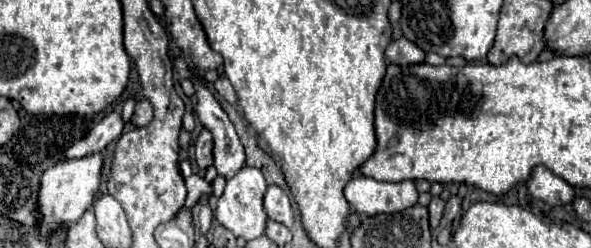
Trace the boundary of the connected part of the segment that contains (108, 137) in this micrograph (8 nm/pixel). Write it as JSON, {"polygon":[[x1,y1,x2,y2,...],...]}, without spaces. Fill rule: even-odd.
{"polygon":[[111,111,89,131,87,137,83,137,75,145,71,145,65,151,65,155,67,155,67,159,79,159,79,157,85,157,85,155,91,155,91,153,99,153,111,141,119,139,121,133,123,133,121,115,117,111]]}

